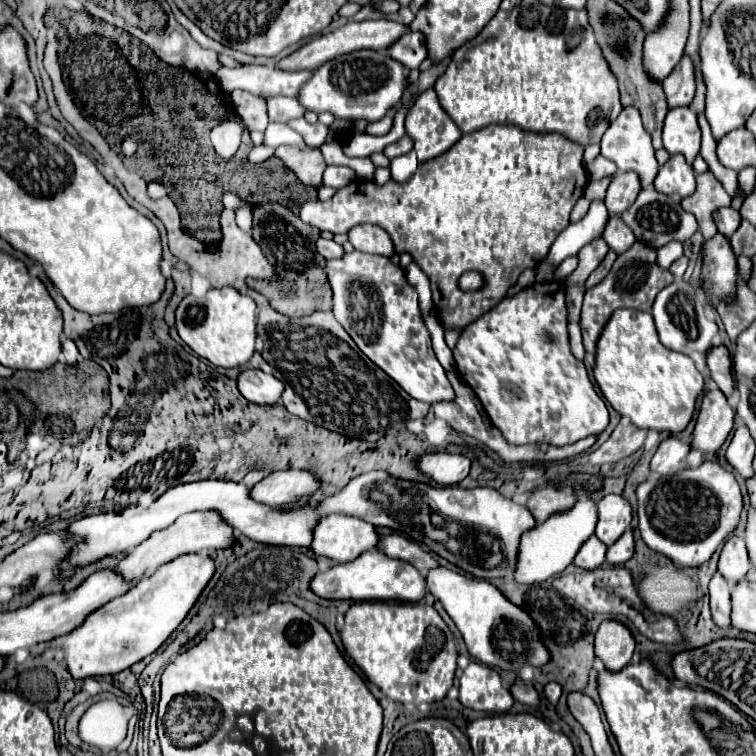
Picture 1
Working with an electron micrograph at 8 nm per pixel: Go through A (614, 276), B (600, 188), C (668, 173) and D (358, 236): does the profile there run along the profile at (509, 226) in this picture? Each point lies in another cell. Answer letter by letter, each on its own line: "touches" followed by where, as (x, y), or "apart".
A: apart
B: touches (584, 187)
C: apart
D: touches (380, 227)

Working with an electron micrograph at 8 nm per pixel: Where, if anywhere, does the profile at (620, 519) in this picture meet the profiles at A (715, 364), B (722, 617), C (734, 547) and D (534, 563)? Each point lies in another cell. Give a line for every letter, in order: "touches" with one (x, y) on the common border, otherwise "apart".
A: apart
B: apart
C: apart
D: touches (596, 520)

